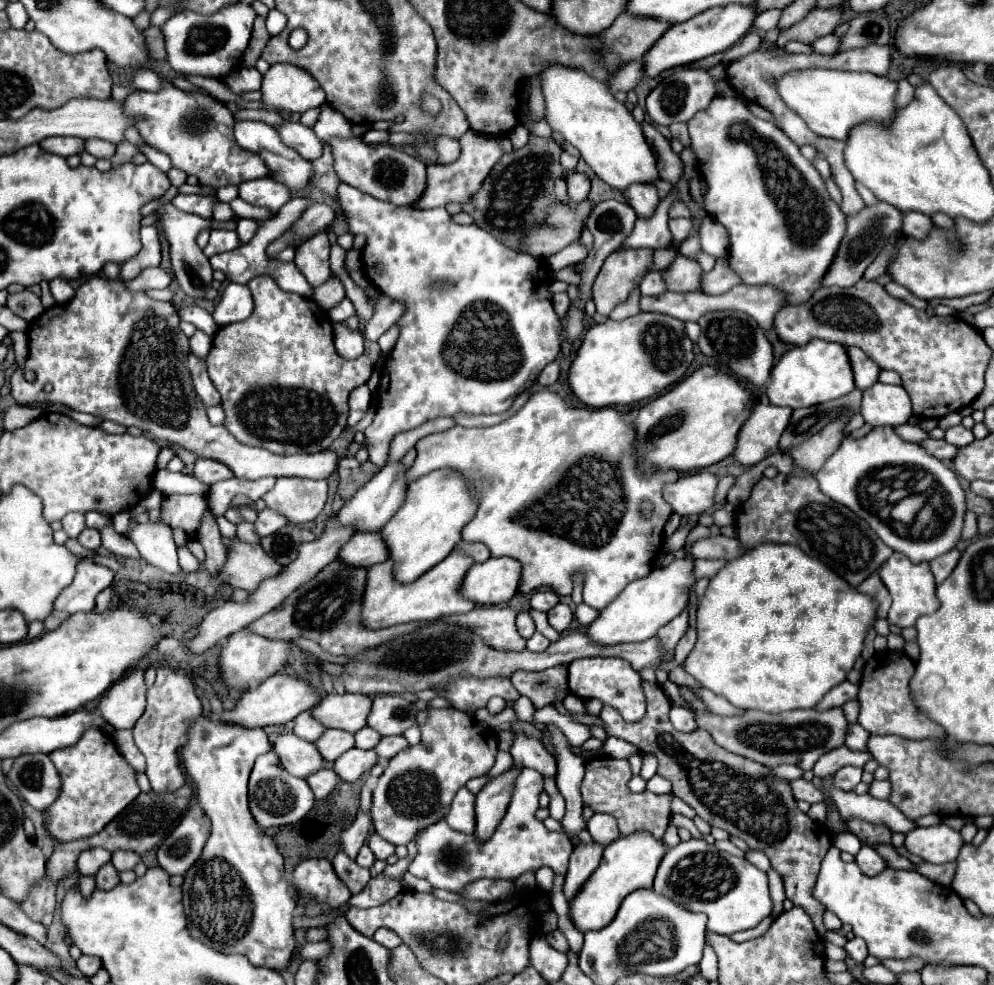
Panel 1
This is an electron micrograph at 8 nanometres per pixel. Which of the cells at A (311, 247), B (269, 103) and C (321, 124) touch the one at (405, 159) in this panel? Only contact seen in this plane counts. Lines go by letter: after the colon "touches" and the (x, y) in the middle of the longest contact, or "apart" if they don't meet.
A: apart
B: apart
C: touches (339, 136)

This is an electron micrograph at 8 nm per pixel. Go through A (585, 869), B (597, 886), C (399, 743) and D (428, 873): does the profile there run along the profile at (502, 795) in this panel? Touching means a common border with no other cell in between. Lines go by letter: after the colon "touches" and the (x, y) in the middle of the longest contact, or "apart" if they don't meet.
A: apart
B: apart
C: apart
D: touches (503, 814)

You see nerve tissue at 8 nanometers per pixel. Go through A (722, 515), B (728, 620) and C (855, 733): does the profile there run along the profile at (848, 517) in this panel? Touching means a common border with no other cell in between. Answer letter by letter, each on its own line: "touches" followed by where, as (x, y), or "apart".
A: touches (735, 516)
B: touches (807, 555)
C: apart

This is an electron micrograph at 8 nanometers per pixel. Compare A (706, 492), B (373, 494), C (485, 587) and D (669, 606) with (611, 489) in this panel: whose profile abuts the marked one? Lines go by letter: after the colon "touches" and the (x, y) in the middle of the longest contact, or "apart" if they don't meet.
A: touches (663, 496)
B: touches (406, 476)
C: touches (519, 563)
D: touches (627, 585)

